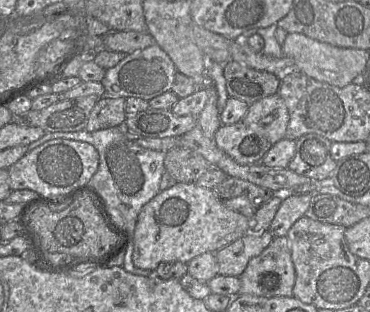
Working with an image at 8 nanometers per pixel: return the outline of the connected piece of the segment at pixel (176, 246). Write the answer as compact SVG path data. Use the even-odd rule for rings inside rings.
M177 182L160 191L139 212L133 233L133 262L140 269L154 271L161 263L182 262L187 264L205 252L216 253L223 247L243 237L250 231L251 218L227 208L224 201L212 189L195 183Z

